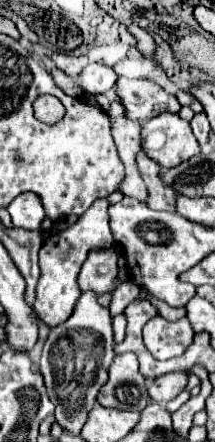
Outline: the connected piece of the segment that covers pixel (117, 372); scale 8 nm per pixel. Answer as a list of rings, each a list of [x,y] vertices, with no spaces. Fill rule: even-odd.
[[[134,353],[114,357],[108,381],[98,393],[98,403],[122,411],[142,411],[150,403],[146,379],[138,371],[138,359]]]

